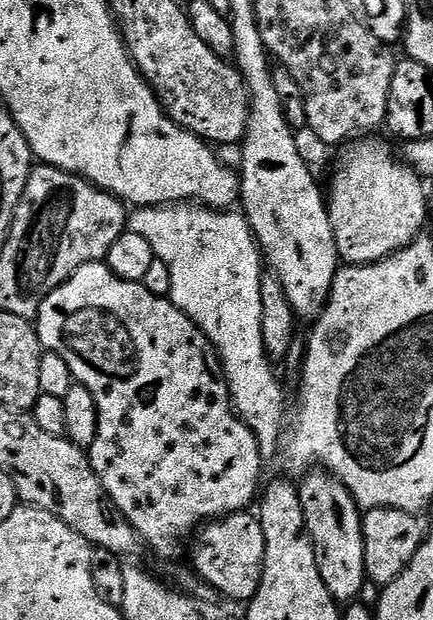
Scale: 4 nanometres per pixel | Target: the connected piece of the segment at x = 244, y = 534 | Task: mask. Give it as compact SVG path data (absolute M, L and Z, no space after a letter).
M235 513L215 519L207 522L197 532L197 539L192 564L197 578L213 590L215 587L220 594L227 595L230 599L243 599L243 601L253 599L262 580L266 552L261 518L254 516L253 519L250 513Z

